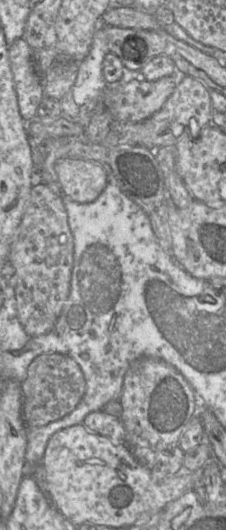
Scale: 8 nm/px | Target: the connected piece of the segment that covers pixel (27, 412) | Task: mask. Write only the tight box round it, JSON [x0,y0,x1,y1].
[21,353,86,430]

